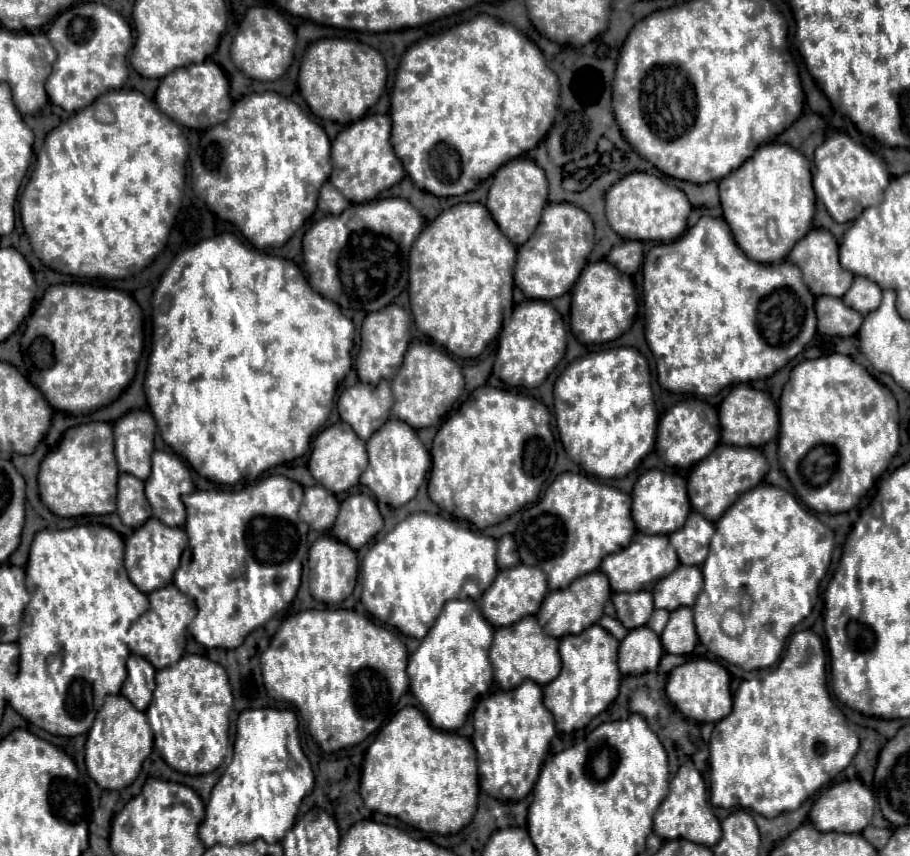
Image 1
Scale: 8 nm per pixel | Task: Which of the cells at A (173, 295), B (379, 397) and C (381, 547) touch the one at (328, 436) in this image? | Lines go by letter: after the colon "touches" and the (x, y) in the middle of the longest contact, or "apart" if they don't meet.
A: touches (313, 436)
B: touches (353, 430)
C: apart

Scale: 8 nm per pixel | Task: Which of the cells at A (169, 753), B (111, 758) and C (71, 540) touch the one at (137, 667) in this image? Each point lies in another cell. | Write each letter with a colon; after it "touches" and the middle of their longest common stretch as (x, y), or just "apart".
A: touches (152, 692)
B: touches (131, 702)
C: touches (125, 672)

